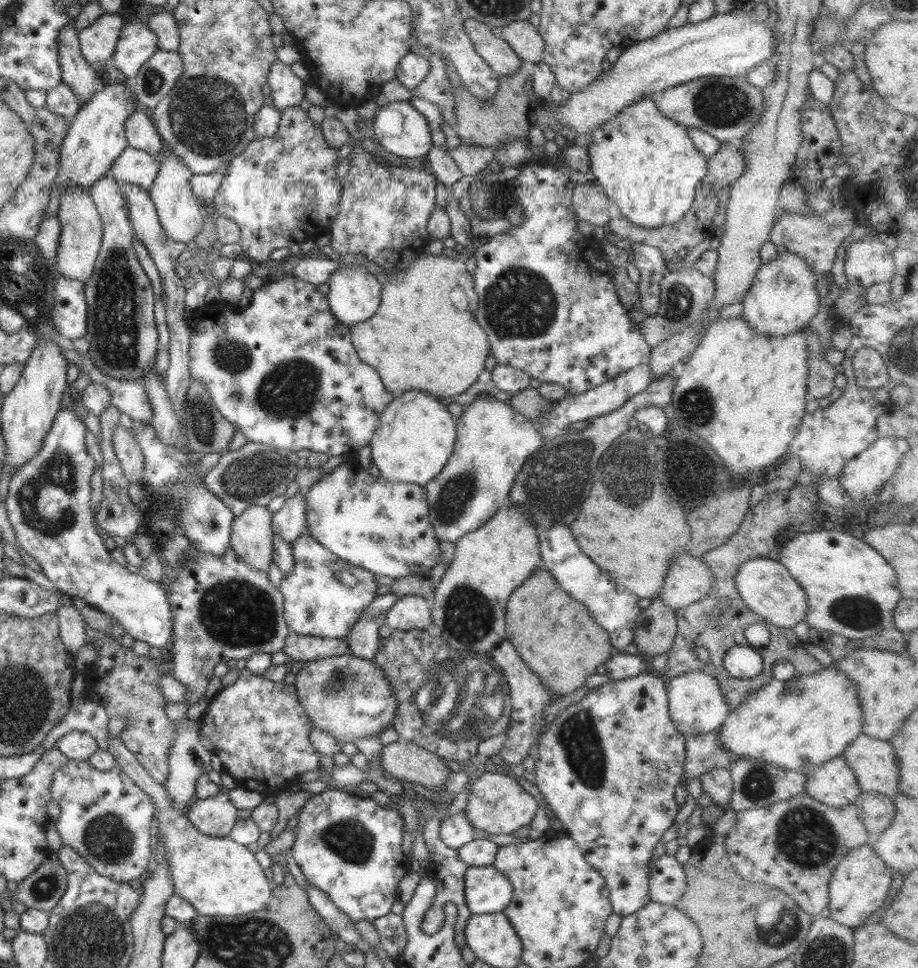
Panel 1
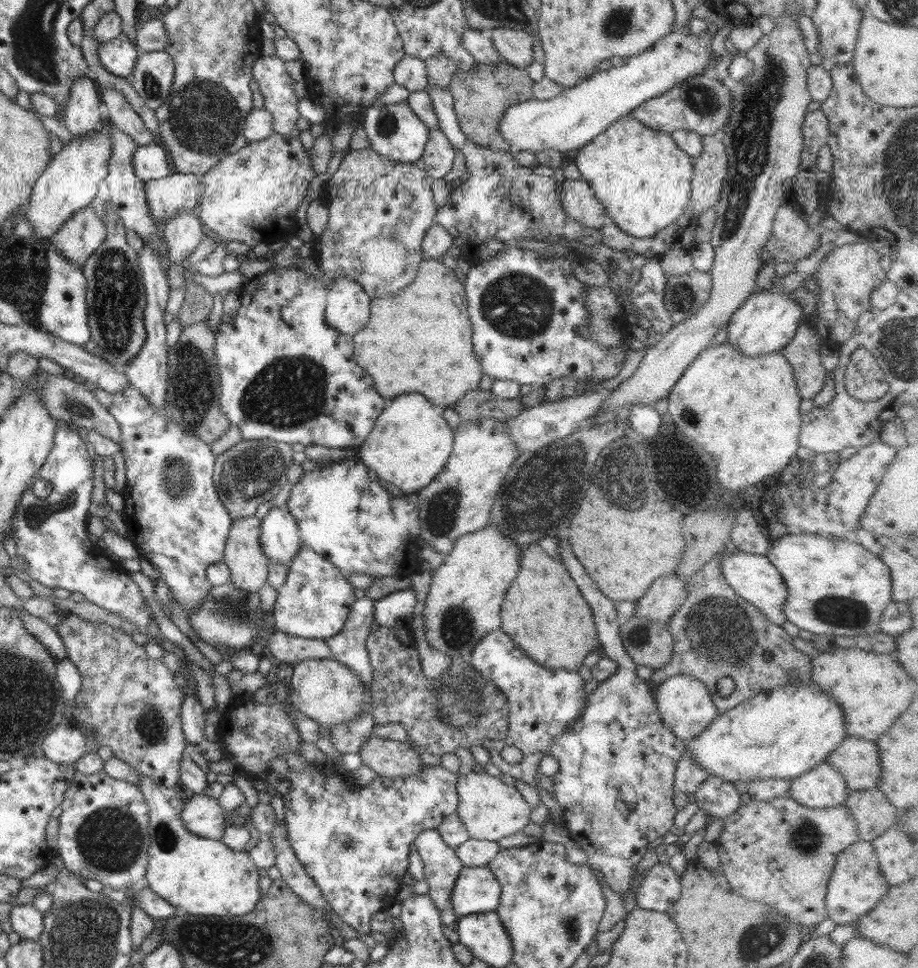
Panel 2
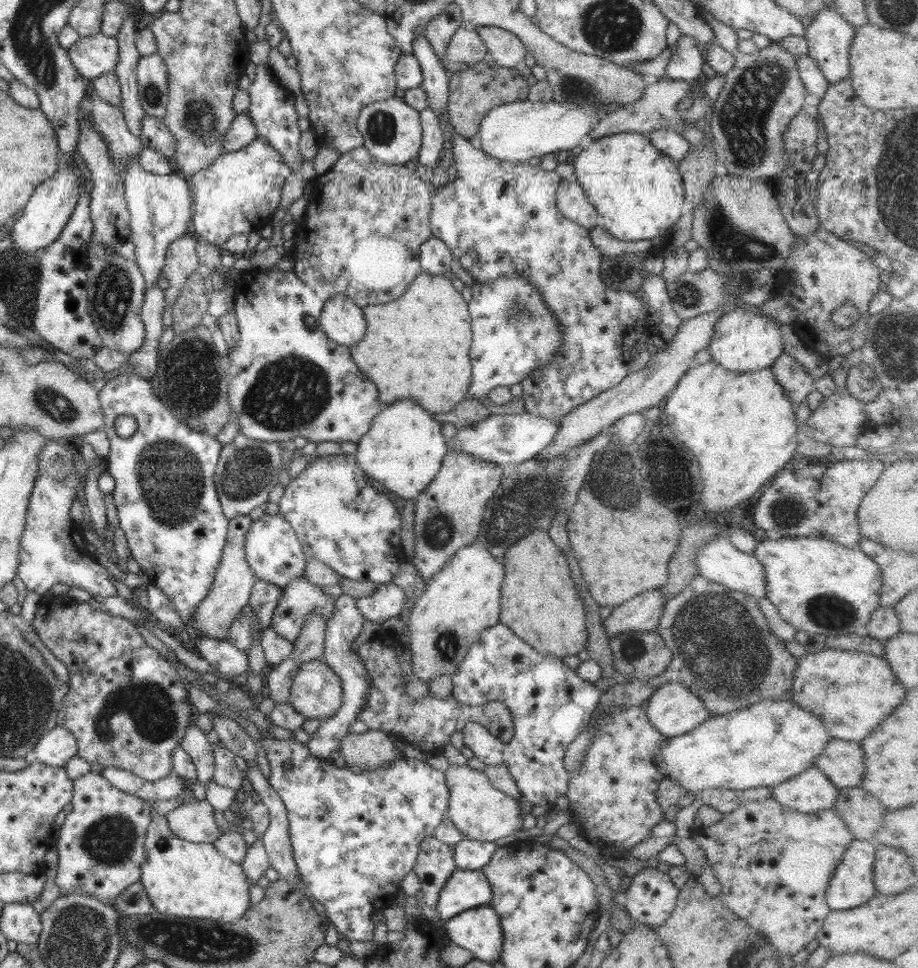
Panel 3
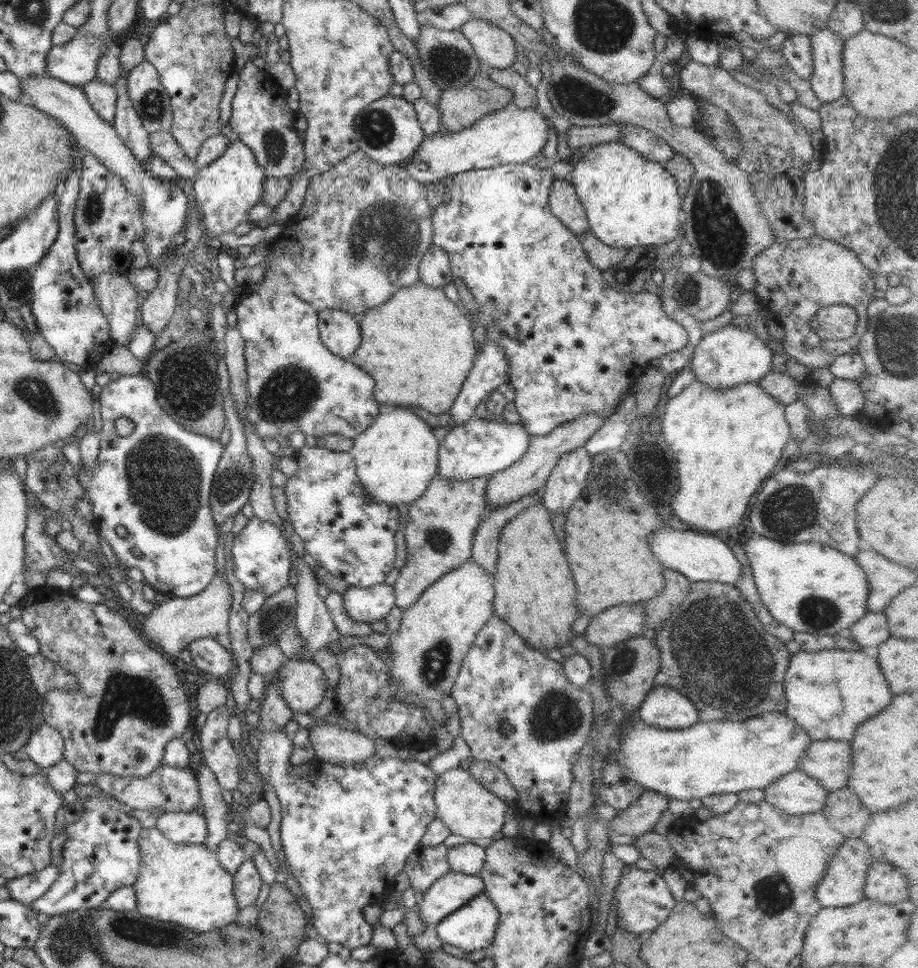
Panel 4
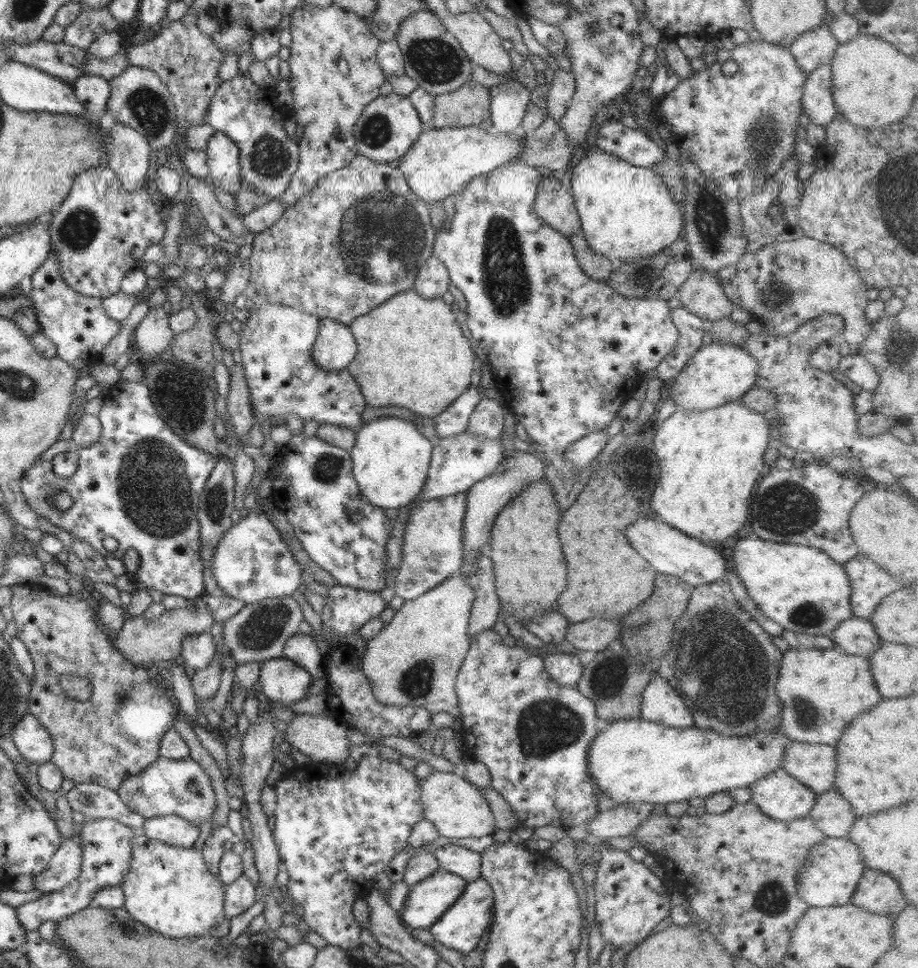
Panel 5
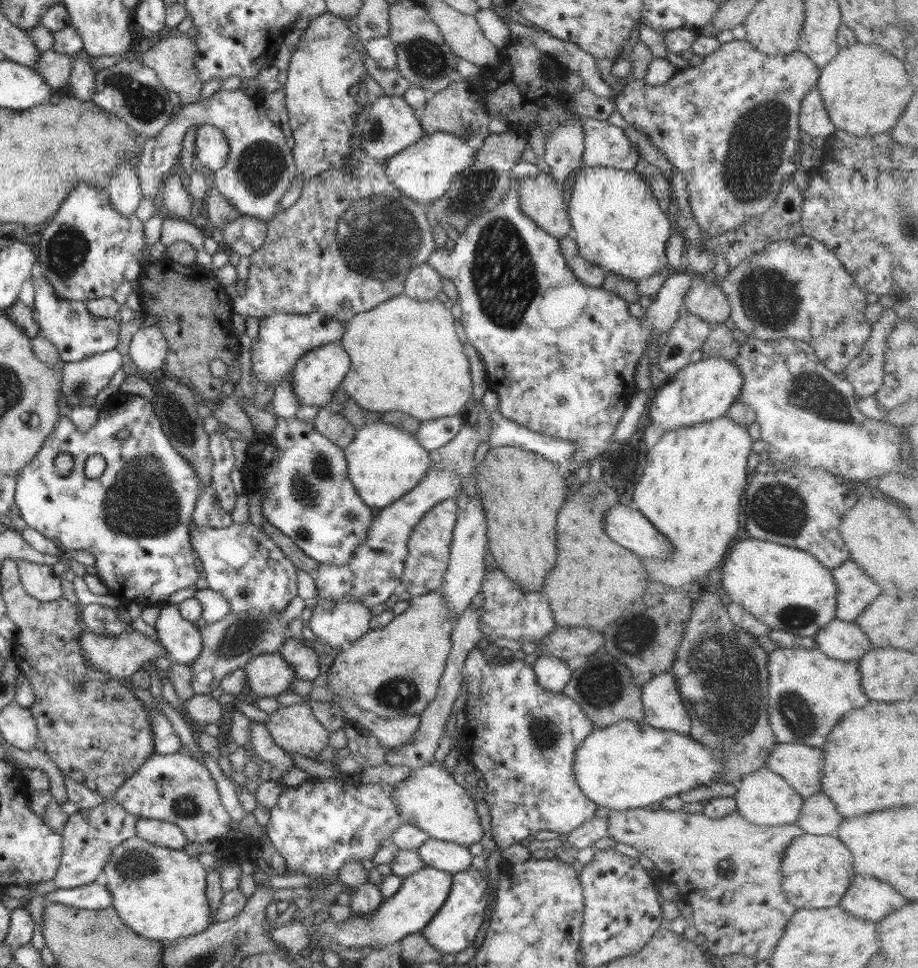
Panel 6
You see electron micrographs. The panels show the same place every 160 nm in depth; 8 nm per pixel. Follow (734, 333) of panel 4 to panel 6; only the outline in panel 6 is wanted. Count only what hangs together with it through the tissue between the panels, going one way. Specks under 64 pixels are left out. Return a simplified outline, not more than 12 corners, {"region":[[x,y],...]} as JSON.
{"region":[[719,356],[689,363],[652,395],[665,432],[725,416],[743,374]]}

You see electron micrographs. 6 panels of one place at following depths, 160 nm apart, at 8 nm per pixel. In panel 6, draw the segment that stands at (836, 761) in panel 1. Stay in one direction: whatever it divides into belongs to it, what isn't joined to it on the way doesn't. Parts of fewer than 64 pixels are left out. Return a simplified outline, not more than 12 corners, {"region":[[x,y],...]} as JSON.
{"region":[[764,766],[738,782],[736,810],[758,826],[798,820],[804,800]]}

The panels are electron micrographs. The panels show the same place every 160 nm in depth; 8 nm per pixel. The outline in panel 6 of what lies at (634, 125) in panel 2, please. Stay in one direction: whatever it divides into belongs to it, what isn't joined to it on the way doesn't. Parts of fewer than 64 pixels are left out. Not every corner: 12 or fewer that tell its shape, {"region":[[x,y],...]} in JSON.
{"region":[[583,166],[578,253],[615,275],[667,270],[673,223],[633,170]]}

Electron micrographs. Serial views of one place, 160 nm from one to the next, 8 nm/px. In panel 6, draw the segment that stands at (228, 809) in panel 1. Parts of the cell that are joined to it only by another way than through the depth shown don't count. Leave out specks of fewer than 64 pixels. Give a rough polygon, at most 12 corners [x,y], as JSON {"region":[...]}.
{"region":[[139,818],[137,836],[182,849],[183,830],[172,822]]}

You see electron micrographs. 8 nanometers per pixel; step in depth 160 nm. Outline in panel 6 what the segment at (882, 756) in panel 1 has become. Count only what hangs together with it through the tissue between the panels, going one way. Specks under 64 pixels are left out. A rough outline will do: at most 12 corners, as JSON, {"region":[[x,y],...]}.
{"region":[[776,743],[765,766],[803,800],[823,791],[823,750]]}

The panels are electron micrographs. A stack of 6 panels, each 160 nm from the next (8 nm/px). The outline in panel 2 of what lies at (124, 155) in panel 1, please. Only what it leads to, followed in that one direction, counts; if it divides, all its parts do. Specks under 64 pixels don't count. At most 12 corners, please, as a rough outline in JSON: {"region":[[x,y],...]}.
{"region":[[157,142],[137,147],[136,176],[144,182],[170,175],[166,152]]}

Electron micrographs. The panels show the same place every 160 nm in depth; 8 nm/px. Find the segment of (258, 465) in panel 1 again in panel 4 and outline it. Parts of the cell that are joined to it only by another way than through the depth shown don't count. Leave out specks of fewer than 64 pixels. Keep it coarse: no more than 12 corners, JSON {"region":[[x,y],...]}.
{"region":[[231,392],[230,442],[212,479],[209,509],[222,527],[254,484],[247,436]]}

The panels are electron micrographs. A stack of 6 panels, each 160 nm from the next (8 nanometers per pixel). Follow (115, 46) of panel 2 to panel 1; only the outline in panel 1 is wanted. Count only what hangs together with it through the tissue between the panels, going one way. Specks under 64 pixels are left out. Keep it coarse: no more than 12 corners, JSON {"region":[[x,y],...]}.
{"region":[[147,23],[121,30],[111,66],[128,80],[156,52]]}

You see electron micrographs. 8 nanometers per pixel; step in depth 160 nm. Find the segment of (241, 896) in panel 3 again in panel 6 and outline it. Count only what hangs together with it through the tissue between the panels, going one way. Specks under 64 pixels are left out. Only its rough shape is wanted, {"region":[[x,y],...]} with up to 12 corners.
{"region":[[134,835],[103,871],[111,907],[162,942],[215,920],[207,871]]}

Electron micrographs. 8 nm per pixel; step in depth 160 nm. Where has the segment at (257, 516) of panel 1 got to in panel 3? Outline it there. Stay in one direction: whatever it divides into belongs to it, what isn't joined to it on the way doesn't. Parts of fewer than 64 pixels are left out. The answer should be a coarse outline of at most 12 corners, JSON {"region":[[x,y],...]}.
{"region":[[248,515],[227,541],[193,628],[226,640],[258,580],[245,555]]}

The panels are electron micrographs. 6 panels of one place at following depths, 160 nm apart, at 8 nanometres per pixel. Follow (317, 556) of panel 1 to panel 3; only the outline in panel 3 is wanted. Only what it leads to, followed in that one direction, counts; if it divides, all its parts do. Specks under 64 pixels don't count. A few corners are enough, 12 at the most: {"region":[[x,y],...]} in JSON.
{"region":[[299,576],[282,589],[270,628],[294,642],[307,616],[326,624],[335,598]]}

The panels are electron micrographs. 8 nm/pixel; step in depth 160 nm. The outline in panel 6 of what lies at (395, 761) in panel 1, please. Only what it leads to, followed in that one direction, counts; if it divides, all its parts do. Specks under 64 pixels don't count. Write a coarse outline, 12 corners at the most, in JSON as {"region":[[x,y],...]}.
{"region":[[308,704],[278,708],[264,727],[288,754],[314,759],[330,732]]}

